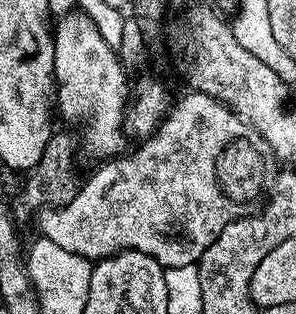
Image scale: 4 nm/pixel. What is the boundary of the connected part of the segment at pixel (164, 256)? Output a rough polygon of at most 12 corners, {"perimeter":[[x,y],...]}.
{"perimeter":[[193,90],[41,239],[197,265],[268,188],[251,125]]}

